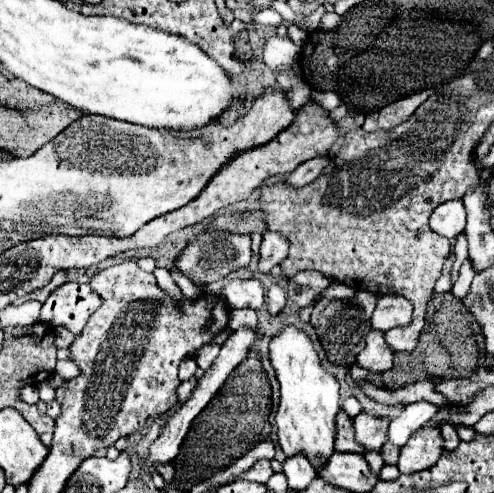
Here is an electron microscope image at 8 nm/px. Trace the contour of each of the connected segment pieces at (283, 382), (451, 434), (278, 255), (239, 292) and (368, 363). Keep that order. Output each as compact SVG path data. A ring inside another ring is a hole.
M294 324L284 326L272 336L268 350L270 364L280 382L280 408L276 414L280 446L286 456L302 452L318 468L334 452L334 418L340 412L340 384L334 374L324 370L310 336Z
M442 424L440 430L442 430L442 438L444 438L444 448L446 450L452 450L452 448L456 448L462 442L458 438L458 432L456 432L454 424Z
M266 232L260 246L260 272L270 272L280 260L288 256L288 240L280 232Z
M246 280L246 282L230 282L222 288L220 296L228 300L228 306L234 308L254 308L258 310L266 302L266 288L260 280Z
M370 330L364 350L356 356L356 364L370 372L384 372L392 368L392 348L386 344L380 330Z

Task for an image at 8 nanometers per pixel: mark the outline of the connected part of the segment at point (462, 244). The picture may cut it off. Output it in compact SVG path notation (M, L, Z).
M458 234L456 240L454 240L454 252L456 252L456 264L454 264L454 270L452 270L452 282L458 278L458 270L460 270L460 264L466 260L468 256L468 238L466 234Z

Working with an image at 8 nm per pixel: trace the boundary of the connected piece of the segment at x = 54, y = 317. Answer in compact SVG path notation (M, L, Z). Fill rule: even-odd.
M66 282L66 286L54 290L42 304L40 320L50 326L66 326L74 336L78 336L80 328L98 306L100 296L96 296L88 284Z

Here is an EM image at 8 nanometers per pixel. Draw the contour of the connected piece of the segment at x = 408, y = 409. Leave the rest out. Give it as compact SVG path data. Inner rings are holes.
M426 400L404 406L402 414L396 416L390 422L388 432L386 432L386 442L392 442L396 448L402 448L408 442L408 438L418 428L422 428L436 412L438 412L438 408L434 404L430 404L430 402L426 402Z

